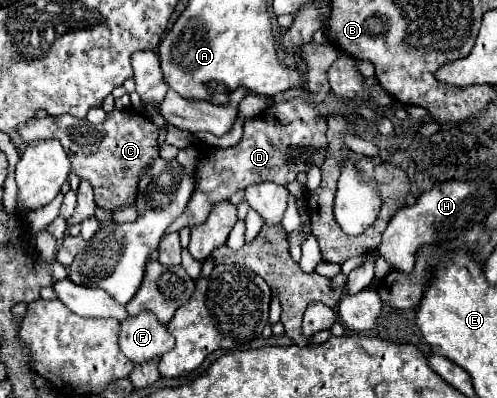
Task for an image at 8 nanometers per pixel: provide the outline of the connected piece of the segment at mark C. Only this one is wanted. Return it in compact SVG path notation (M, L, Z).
M113 109L105 117L105 121L97 125L89 123L87 119L75 119L71 115L33 119L19 127L19 135L23 137L25 143L41 139L59 139L71 157L73 171L93 185L95 203L109 211L121 205L135 203L139 175L143 173L145 167L153 163L153 159L159 157L157 145L159 127L133 109L127 111Z

